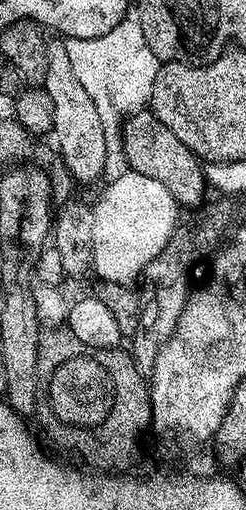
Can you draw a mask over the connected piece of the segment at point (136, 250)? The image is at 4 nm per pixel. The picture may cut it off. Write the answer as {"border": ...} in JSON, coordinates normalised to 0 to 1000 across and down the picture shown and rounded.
{"border":[[[537,331],[480,343],[374,408],[370,524],[407,549],[545,561],[598,520],[642,504],[720,453],[732,408],[654,355]]]}

